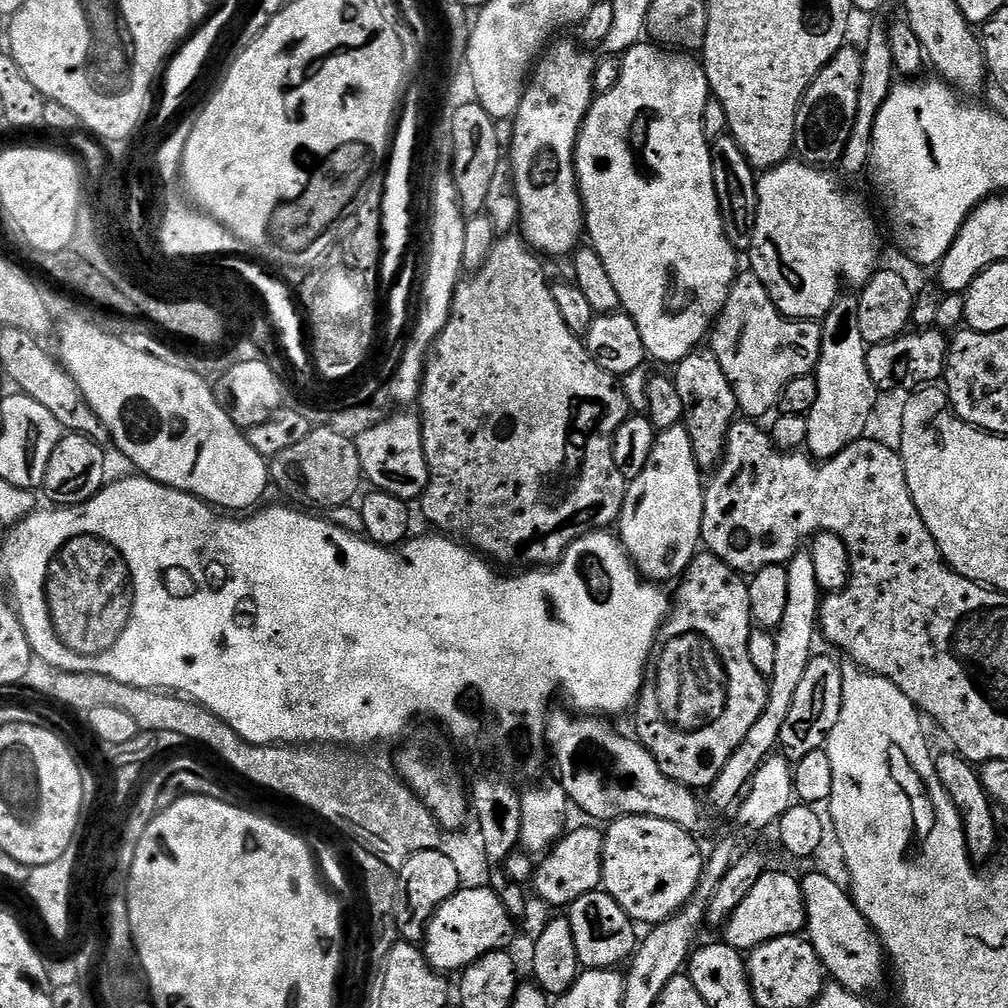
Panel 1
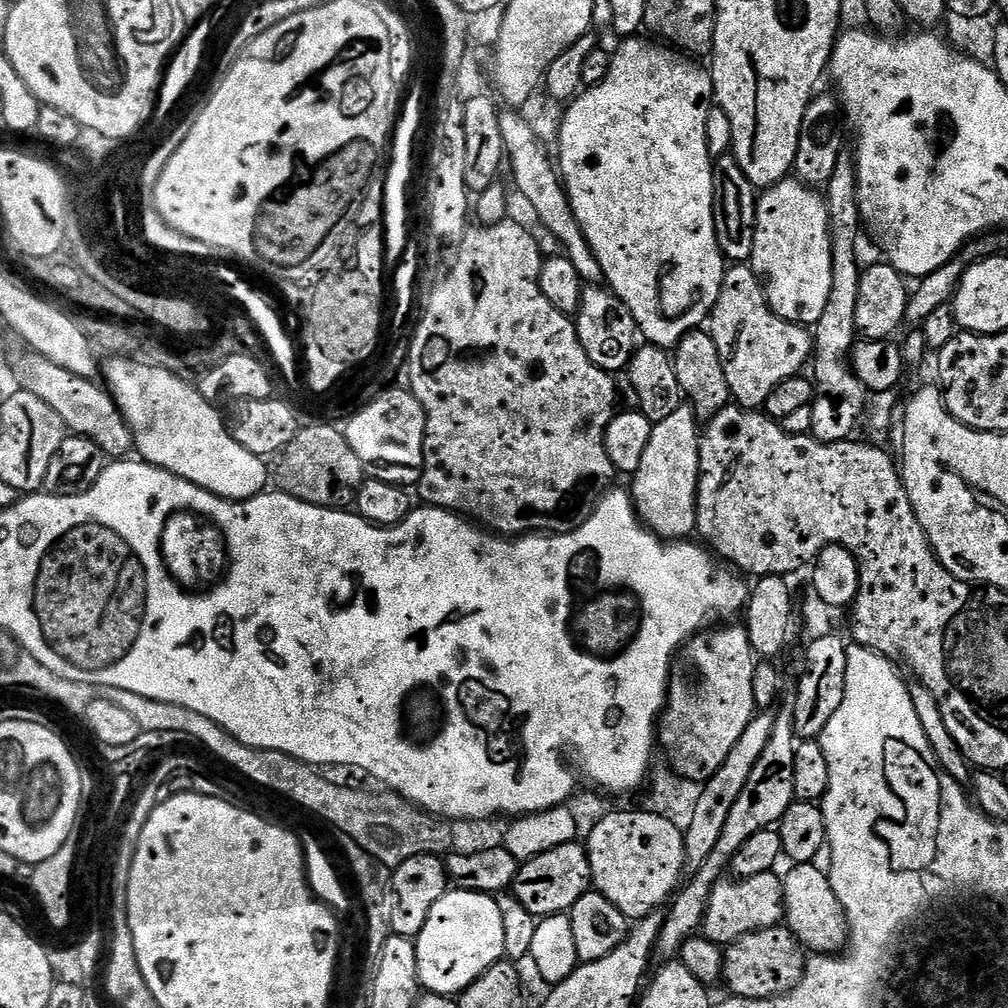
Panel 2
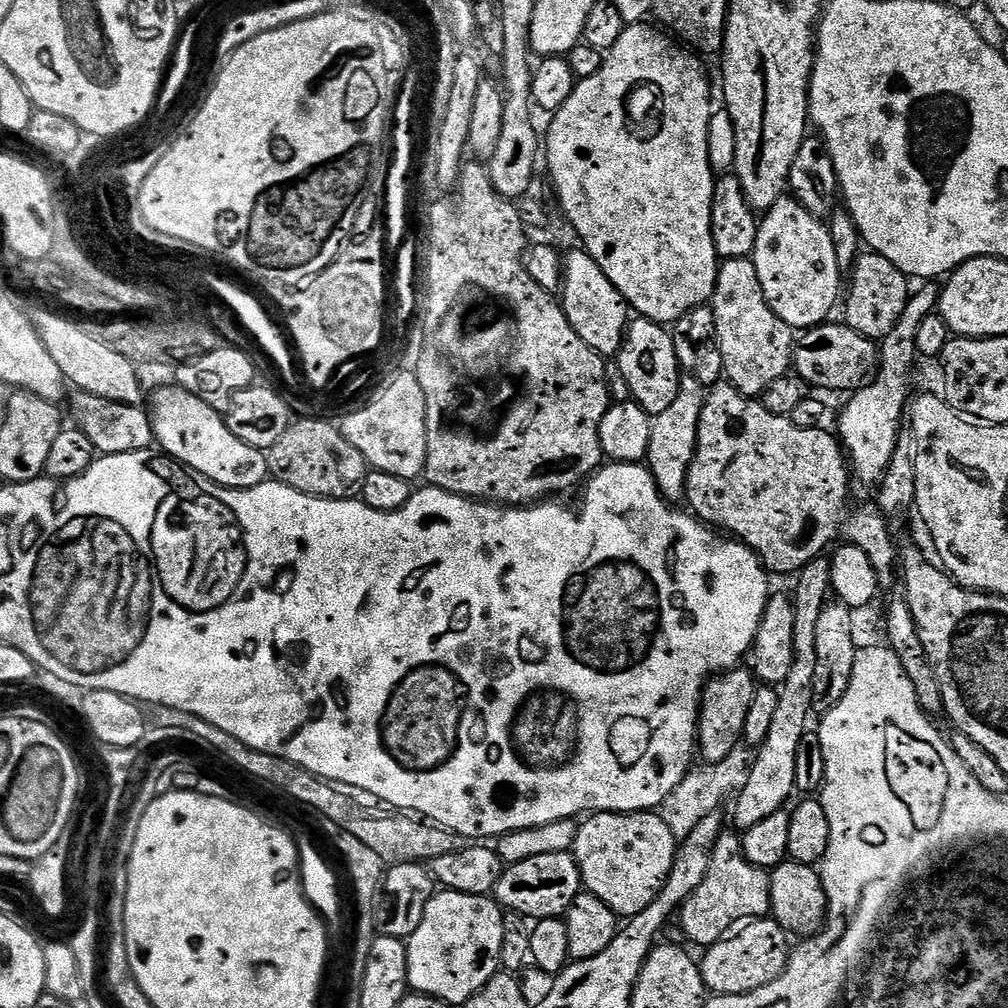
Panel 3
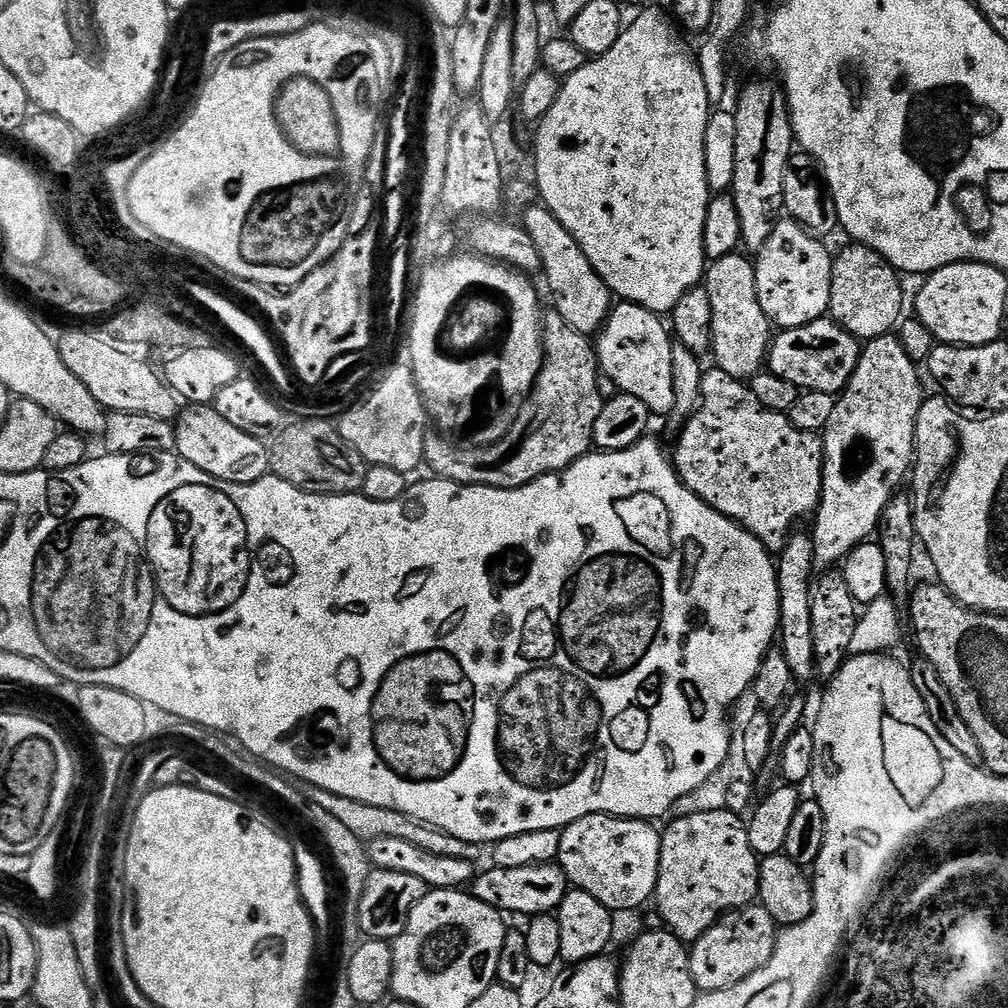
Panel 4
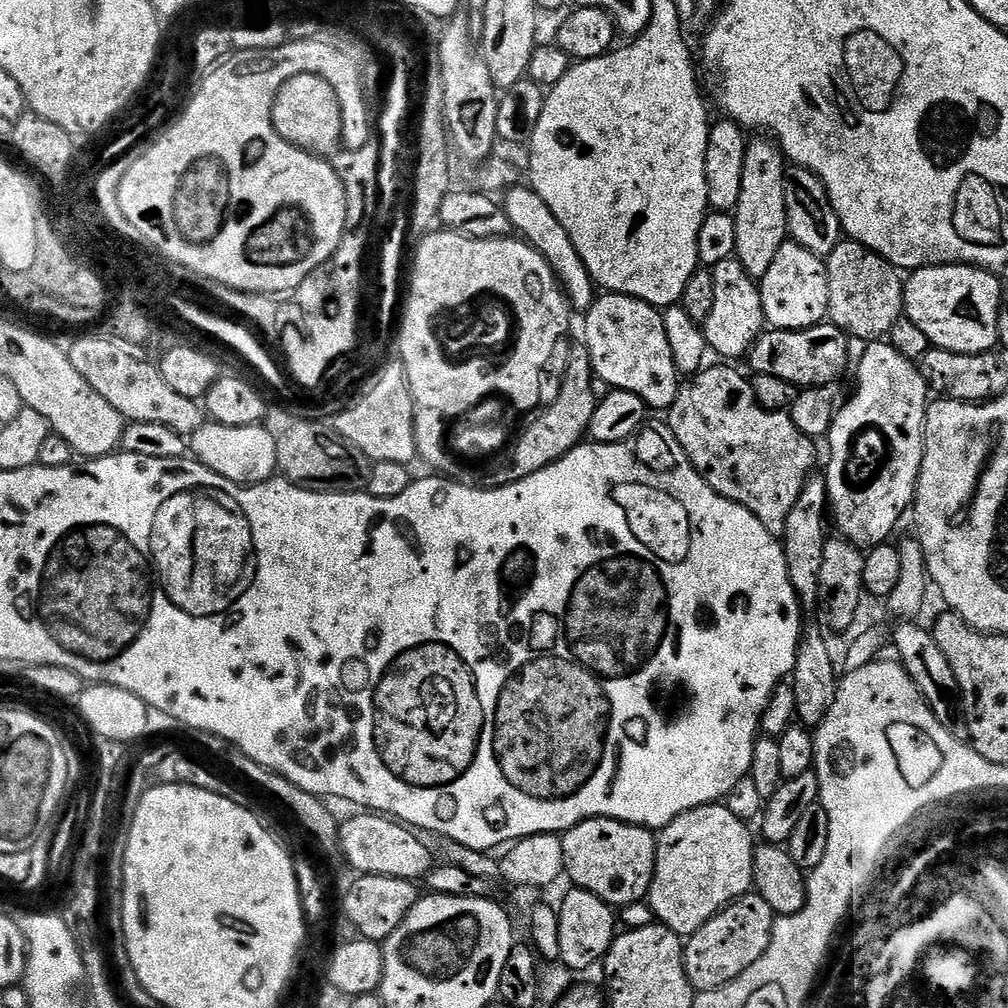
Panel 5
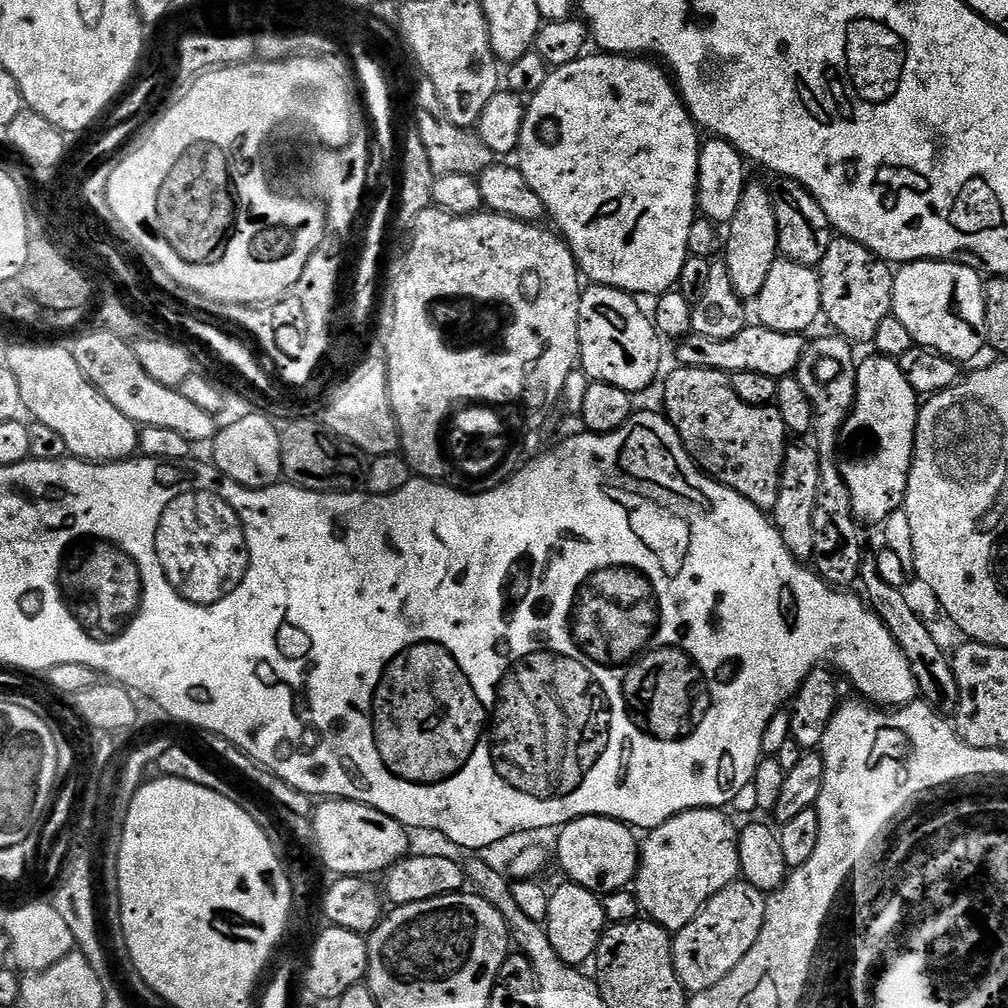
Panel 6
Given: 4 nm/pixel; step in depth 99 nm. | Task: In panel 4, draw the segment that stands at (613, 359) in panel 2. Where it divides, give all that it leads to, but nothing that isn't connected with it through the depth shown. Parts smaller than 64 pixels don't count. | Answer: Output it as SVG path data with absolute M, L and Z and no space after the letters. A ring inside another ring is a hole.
M537 202L530 208L523 209L522 226L534 238L534 246L538 246L538 258L542 269L542 277L548 283L548 292L552 295L551 307L574 330L584 336L595 337L608 321L608 314L614 307L612 291L602 282L602 278L590 266L590 258L582 254L582 246L574 242L570 230L554 218L554 214L543 203Z

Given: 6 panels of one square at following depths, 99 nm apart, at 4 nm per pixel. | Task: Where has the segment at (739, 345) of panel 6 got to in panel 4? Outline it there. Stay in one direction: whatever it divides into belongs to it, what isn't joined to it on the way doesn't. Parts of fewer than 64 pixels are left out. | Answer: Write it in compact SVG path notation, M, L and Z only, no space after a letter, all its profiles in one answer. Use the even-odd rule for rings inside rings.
M821 318L806 326L783 329L773 339L768 350L767 371L794 382L804 392L831 392L839 394L847 388L860 361L861 341L841 328L831 318Z

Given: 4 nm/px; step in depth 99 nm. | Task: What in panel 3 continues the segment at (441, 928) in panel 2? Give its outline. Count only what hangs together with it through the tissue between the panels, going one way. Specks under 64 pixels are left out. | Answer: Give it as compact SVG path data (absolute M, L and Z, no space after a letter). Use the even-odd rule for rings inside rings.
M449 890L437 891L426 906L426 914L422 914L422 922L418 922L418 930L414 930L414 934L406 940L409 989L421 996L445 1000L449 1006L463 1006L471 996L478 994L478 990L482 990L482 986L486 986L486 982L490 982L492 976L501 971L504 917L500 905L487 895L471 896Z

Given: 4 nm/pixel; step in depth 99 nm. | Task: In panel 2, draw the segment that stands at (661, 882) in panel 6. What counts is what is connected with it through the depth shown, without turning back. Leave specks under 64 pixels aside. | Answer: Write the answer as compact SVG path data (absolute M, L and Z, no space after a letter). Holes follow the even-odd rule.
M771 871L733 879L733 884L716 884L704 915L702 936L716 945L727 946L751 932L777 927L784 920L784 881L776 875Z

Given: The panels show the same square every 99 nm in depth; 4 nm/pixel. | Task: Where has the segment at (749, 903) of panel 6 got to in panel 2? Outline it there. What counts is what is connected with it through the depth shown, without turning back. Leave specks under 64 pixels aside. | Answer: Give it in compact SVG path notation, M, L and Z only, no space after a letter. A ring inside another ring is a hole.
M786 926L746 934L727 945L723 953L723 983L728 983L733 997L742 1000L768 1000L772 996L781 996L791 988L797 988L804 976L806 949Z

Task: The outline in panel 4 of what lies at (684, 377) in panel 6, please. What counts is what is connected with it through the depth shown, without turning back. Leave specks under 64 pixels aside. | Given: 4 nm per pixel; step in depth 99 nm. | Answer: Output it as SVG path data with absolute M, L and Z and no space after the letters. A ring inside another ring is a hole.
M712 366L705 371L704 377L702 378L702 390L700 391L700 404L696 408L696 411L692 413L690 419L686 421L684 427L679 429L678 436L680 436L680 441L676 444L674 463L676 473L680 476L680 481L694 494L698 494L698 498L702 498L702 502L706 502L711 508L718 510L718 514L722 514L726 518L738 522L750 534L757 536L764 543L765 548L773 554L779 554L784 549L784 545L789 539L790 533L793 531L792 523L795 520L802 519L803 516L811 517L820 504L820 491L824 489L823 439L815 432L798 430L793 426L791 420L788 419L785 413L766 410L758 402L758 398L754 398L751 387L745 381L726 374L721 368Z

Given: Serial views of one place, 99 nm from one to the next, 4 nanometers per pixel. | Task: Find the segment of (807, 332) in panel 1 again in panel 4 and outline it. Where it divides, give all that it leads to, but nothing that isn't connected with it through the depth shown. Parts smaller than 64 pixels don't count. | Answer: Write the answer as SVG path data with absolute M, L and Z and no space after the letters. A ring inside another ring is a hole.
M734 251L711 261L704 273L702 286L707 290L710 298L710 310L712 311L712 346L710 352L713 357L716 355L715 367L721 368L726 374L730 374L734 378L748 382L765 367L768 350L772 347L774 339L774 325L762 310L762 302L758 302L756 265L747 255L744 255L745 257L740 255L739 251Z

